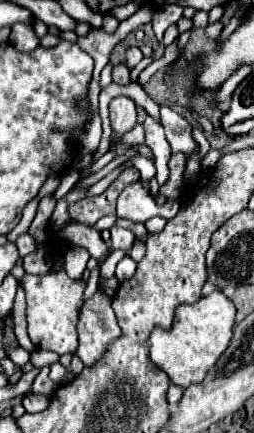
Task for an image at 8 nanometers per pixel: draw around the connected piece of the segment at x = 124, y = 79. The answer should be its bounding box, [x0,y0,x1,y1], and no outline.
[113,64,131,86]

